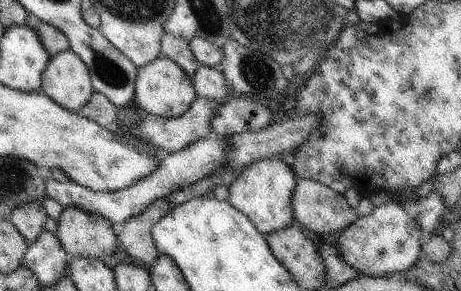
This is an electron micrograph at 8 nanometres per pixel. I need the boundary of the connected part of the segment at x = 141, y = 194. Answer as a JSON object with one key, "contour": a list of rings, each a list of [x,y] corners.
{"contour":[[[213,131],[205,139],[190,145],[187,149],[174,154],[168,154],[153,174],[145,179],[135,182],[127,189],[116,192],[96,192],[91,188],[79,185],[73,180],[59,182],[54,178],[46,181],[45,189],[47,197],[57,200],[63,208],[77,206],[92,214],[99,214],[101,218],[108,219],[113,226],[120,226],[132,217],[143,213],[149,205],[159,198],[171,197],[172,193],[189,187],[200,179],[206,178],[215,172],[219,166],[226,163],[226,155],[230,150],[228,137],[219,137]]]}

